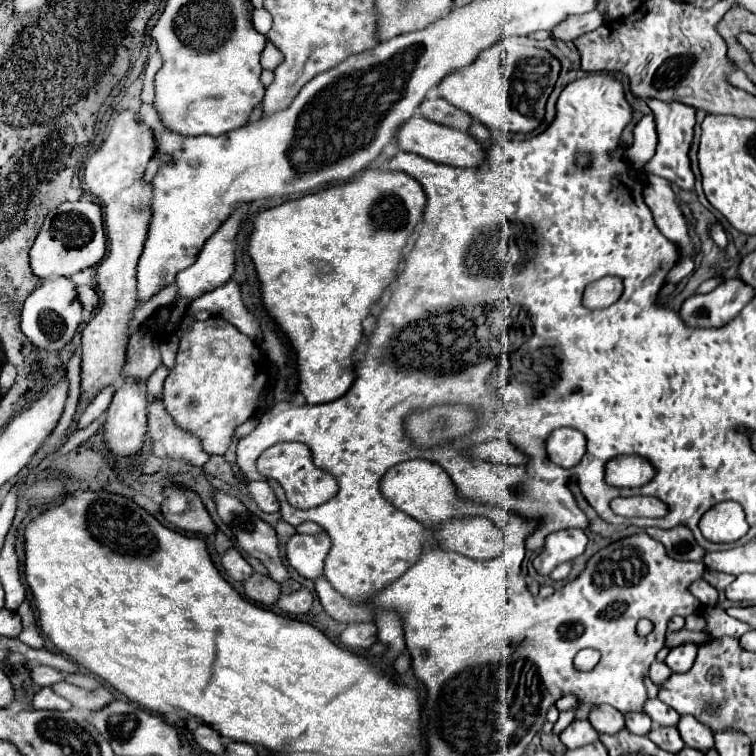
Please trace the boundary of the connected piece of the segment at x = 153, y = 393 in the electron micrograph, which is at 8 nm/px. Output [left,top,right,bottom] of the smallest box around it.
[147,365,169,401]

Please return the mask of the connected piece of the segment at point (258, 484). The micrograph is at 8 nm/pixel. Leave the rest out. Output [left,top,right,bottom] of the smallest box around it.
[247,481,280,513]

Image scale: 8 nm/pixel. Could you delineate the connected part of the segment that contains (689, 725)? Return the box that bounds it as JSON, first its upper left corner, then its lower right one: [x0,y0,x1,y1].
[677,715,715,751]

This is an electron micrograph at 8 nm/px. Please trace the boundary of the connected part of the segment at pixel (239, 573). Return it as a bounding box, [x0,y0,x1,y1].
[221,549,253,583]

